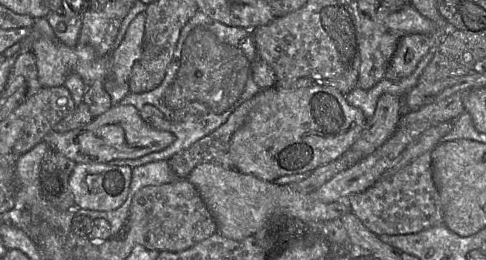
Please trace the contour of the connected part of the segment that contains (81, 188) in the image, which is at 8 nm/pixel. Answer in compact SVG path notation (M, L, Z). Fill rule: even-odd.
M108 163L75 164L68 182L77 207L107 212L123 204L131 182L131 167Z

